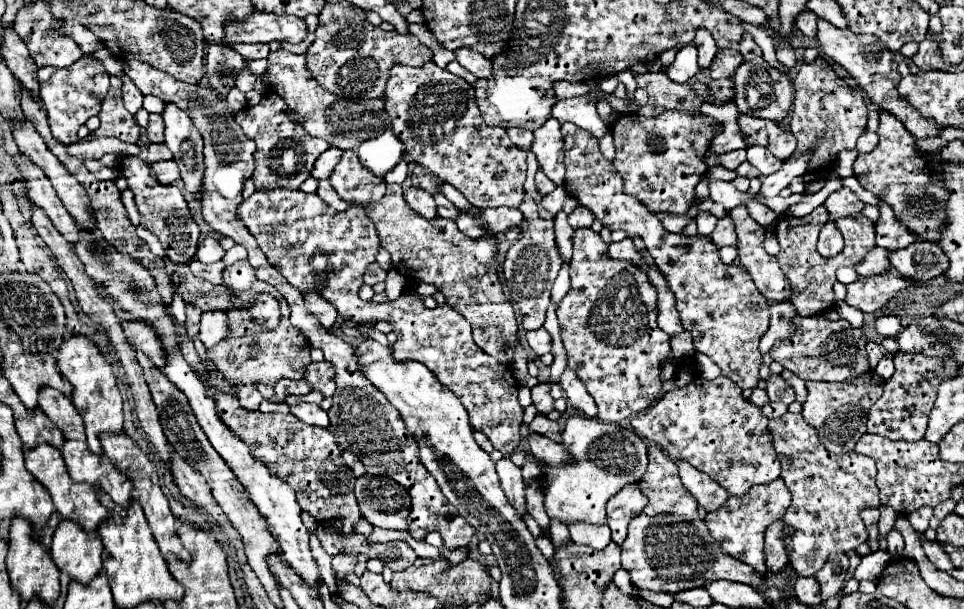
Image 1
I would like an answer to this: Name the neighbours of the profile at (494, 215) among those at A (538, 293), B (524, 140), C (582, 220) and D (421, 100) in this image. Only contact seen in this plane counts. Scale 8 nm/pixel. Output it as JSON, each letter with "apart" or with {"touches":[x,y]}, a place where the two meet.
{"A":{"touches":[522,216]},"B":"apart","C":"apart","D":{"touches":[498,206]}}

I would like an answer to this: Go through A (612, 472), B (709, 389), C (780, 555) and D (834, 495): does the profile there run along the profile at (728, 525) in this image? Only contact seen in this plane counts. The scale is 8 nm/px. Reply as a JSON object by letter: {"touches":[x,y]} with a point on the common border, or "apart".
{"A":"apart","B":{"touches":[752,486]},"C":{"touches":[764,542]},"D":{"touches":[790,495]}}

